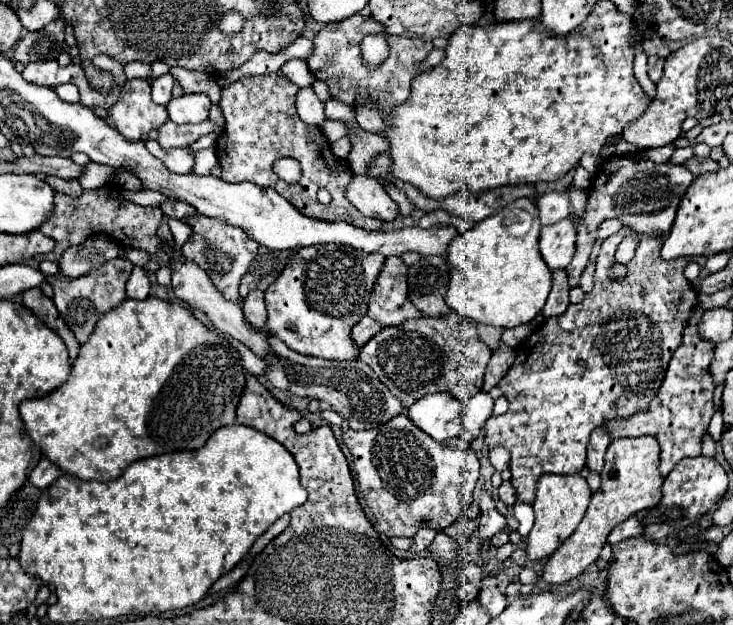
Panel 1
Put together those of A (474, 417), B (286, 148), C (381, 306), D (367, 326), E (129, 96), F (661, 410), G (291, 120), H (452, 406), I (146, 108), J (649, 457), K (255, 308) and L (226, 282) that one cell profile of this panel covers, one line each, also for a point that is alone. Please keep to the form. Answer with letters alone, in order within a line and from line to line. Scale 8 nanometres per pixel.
A
B G
C
D
E I
F
H
J
K
L

